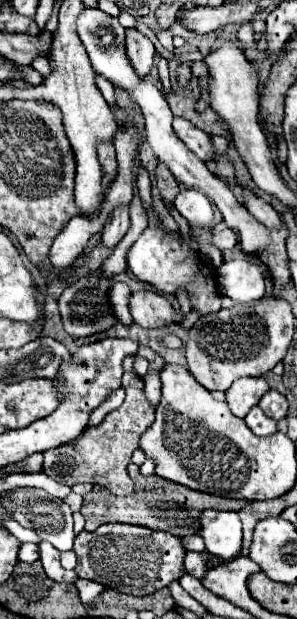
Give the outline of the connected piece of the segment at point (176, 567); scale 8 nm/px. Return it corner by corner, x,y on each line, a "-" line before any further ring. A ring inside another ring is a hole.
107,523
93,533
79,533
75,537
73,551
77,555
77,577
97,581
105,587
137,597
151,595
185,575
185,549
181,547
181,539
171,533
153,531
147,527

